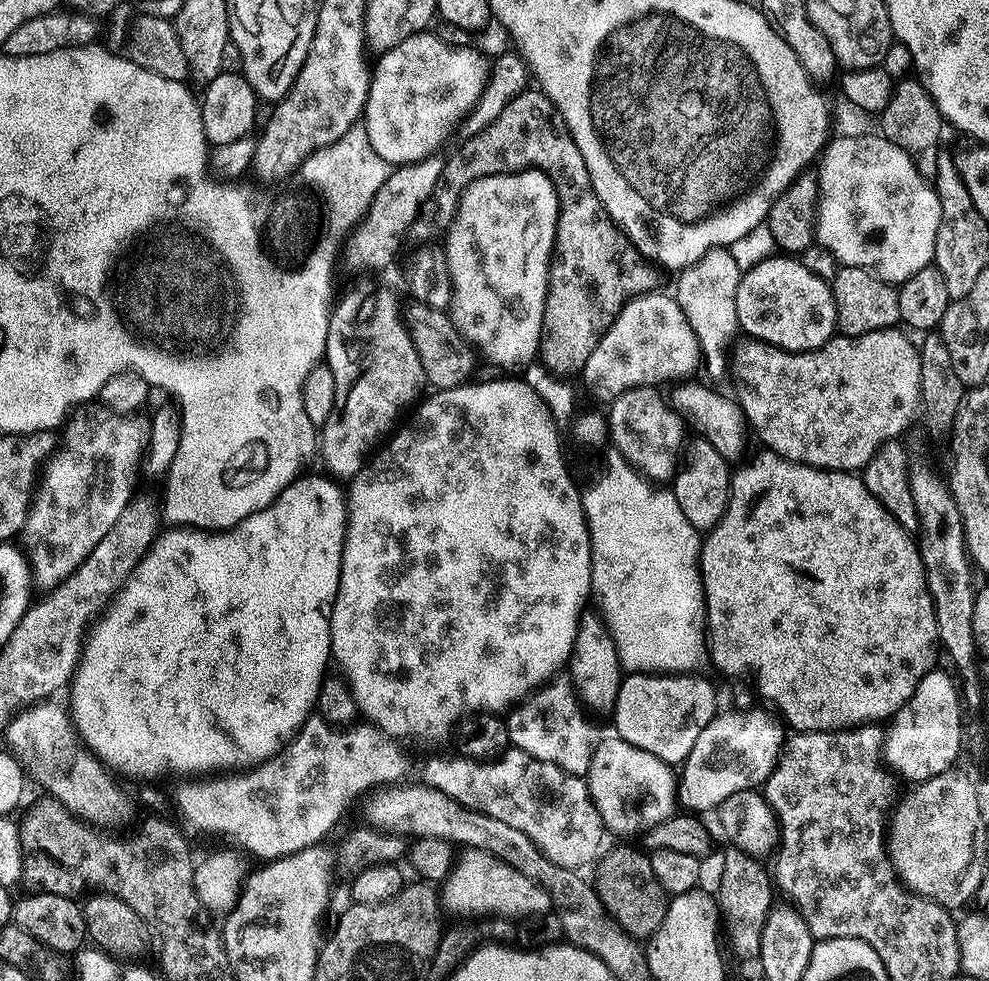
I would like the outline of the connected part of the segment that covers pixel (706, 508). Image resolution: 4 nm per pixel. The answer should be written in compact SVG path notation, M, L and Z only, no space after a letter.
M701 438L689 439L682 448L676 474L670 481L670 491L678 498L682 514L697 530L707 530L715 526L722 518L728 505L728 487L732 484L733 469L730 462L710 444Z

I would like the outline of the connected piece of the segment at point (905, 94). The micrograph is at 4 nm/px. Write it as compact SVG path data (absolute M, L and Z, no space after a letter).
M919 79L895 81L890 102L879 113L879 131L890 142L894 142L911 160L916 163L916 169L929 178L935 177L938 158L942 151L940 145L940 131L946 128L934 98L920 83Z

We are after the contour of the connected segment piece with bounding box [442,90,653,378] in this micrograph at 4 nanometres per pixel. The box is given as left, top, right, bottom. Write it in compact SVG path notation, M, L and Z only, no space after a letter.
M539 90L520 92L486 130L468 136L465 141L452 157L449 155L445 159L442 170L442 178L446 178L446 189L450 186L452 190L456 190L457 198L458 190L462 190L462 186L466 186L470 178L477 180L483 176L492 176L492 170L496 170L496 176L501 176L507 172L518 172L518 166L526 166L545 172L550 178L558 194L560 213L552 267L548 269L548 293L542 318L538 356L550 372L562 378L568 378L571 372L583 373L586 358L590 358L594 346L598 346L599 340L606 334L629 297L647 292L653 287L652 276L648 273L647 266L640 264L635 250L628 245L631 243L612 223L602 202L598 202L598 194L594 194L594 186L590 182L590 170L586 170L586 162L582 162L582 150L578 150L578 142L574 142L562 114L558 114L554 102L550 102L545 92Z

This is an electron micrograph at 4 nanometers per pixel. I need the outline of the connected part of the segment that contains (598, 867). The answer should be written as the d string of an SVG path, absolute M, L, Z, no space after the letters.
M616 848L613 852L605 851L601 855L594 868L594 894L611 919L628 936L644 942L653 936L658 926L662 926L670 897L654 874L651 855L637 848Z

